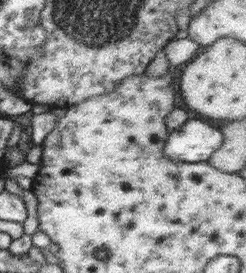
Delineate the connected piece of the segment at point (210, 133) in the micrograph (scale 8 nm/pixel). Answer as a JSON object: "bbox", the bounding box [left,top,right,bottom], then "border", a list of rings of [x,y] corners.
{"bbox":[164,118,224,162],"border":[[[191,118],[174,131],[168,131],[164,153],[173,162],[207,162],[219,147],[222,147],[224,134],[211,127],[207,121]]]}

